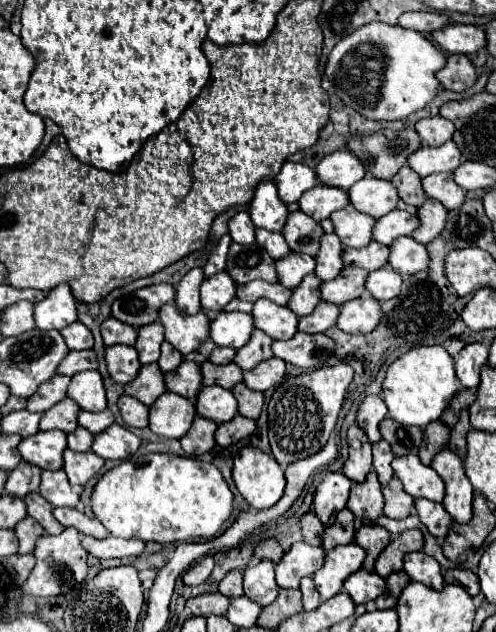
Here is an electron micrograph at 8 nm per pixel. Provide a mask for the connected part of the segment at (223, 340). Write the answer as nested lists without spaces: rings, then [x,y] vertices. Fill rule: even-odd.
[[[221,311],[209,325],[209,339],[217,347],[243,347],[253,331],[253,319],[249,313]]]

